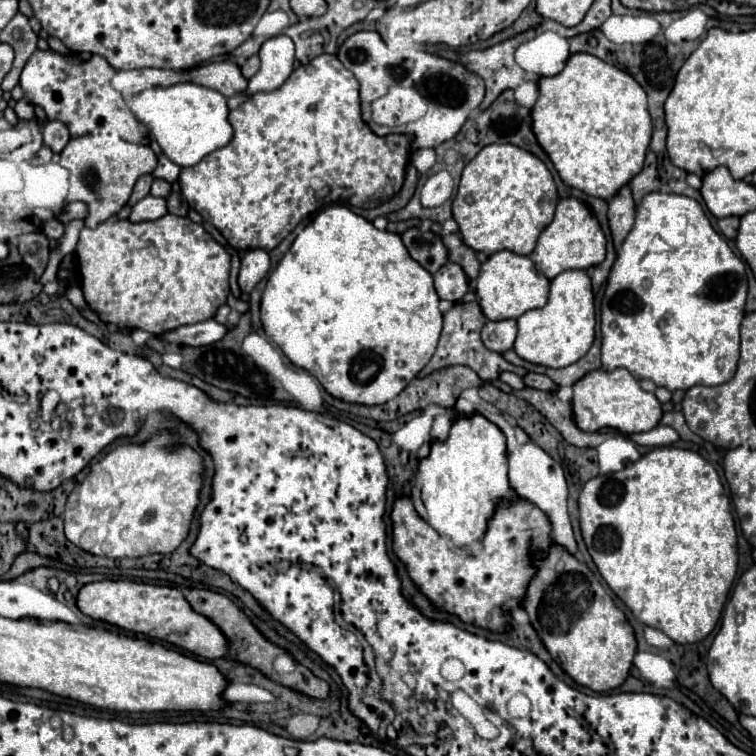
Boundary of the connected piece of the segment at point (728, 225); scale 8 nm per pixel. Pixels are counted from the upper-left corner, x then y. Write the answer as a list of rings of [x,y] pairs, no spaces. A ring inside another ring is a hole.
[[[724,217],[724,219],[718,219],[718,227],[720,227],[720,231],[722,231],[728,239],[734,239],[734,237],[736,237],[738,225],[740,225],[740,219],[738,219],[738,217]]]

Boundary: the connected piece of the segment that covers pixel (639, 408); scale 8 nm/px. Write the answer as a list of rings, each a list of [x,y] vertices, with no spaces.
[[[594,369],[586,373],[582,379],[574,383],[574,415],[576,425],[582,431],[598,431],[600,427],[616,427],[624,433],[640,433],[650,431],[658,425],[662,409],[660,401],[654,397],[654,393],[646,393],[640,389],[638,381],[626,371],[626,369]]]

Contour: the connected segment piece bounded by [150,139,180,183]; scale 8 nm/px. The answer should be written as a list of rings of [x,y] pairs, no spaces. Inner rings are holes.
[[[152,139],[152,143],[150,143],[150,147],[154,149],[154,153],[158,153],[158,167],[154,169],[152,177],[154,177],[154,179],[164,179],[164,181],[168,181],[168,183],[178,181],[178,177],[180,177],[180,167],[174,165],[174,163],[162,153],[162,149],[158,147],[158,143],[156,143],[154,139]]]

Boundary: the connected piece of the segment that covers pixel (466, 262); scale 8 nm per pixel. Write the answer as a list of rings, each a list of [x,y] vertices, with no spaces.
[[[444,235],[442,243],[448,249],[448,261],[460,265],[468,279],[476,279],[478,269],[480,269],[480,263],[476,259],[476,251],[470,249],[468,245],[464,245],[458,235]]]

